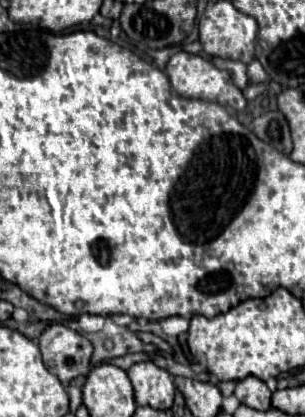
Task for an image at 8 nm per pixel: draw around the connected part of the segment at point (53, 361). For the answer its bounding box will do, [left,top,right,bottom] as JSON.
[39,324,93,382]

